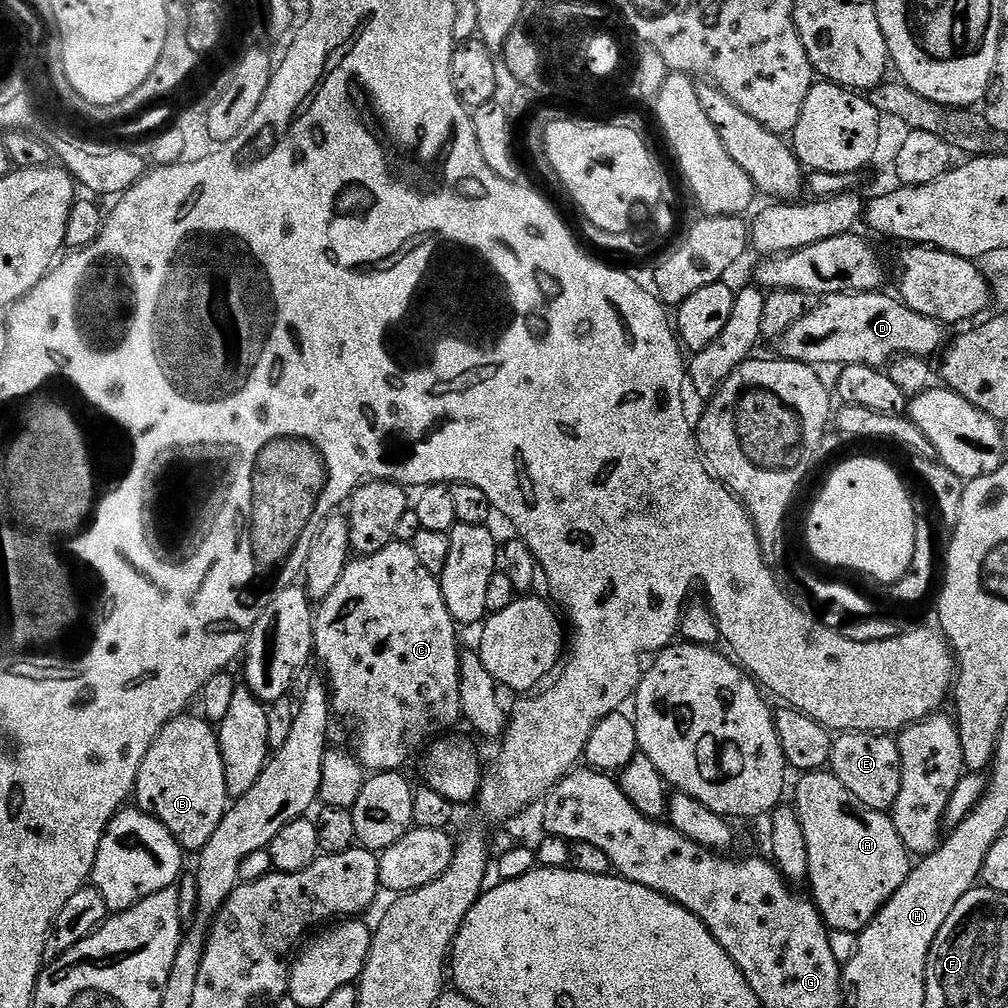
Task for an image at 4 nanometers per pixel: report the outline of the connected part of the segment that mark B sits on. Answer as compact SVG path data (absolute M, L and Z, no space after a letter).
M188 715L175 716L158 734L158 738L154 738L138 770L134 800L140 811L149 813L162 821L166 830L170 830L170 834L179 842L185 853L196 854L206 846L206 842L210 842L210 834L218 830L224 813L230 807L230 797L226 790L226 770L222 762L217 729L199 715L196 715L197 717Z

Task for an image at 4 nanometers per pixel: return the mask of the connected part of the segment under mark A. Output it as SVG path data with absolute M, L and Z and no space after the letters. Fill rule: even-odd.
M830 770L806 772L796 784L794 807L810 853L810 899L833 933L859 934L906 882L914 867L888 812L862 807Z

